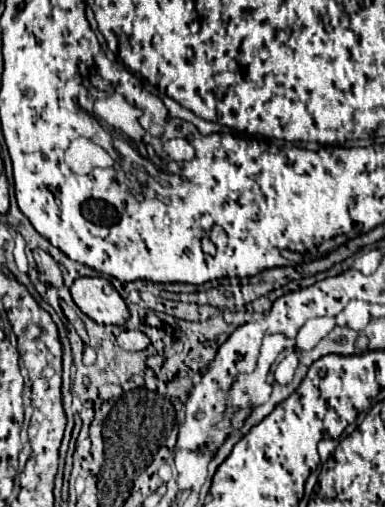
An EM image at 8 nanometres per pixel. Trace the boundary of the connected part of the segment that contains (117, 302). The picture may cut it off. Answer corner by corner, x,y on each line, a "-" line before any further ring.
79,277
71,285
75,305
101,325
125,325
129,309
117,289
105,277

